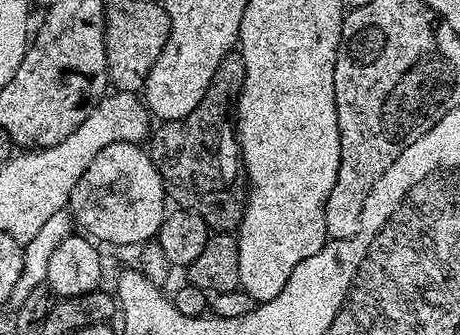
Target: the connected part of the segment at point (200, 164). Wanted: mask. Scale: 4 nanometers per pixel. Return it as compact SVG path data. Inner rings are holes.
M240 50L229 52L223 61L219 61L219 69L215 69L215 77L211 77L211 85L207 93L203 93L203 101L187 113L182 119L167 119L161 127L152 132L147 140L147 150L159 169L161 178L165 180L166 188L173 189L176 185L177 170L181 163L177 155L189 155L185 159L185 167L191 174L197 175L190 181L189 187L181 191L185 198L184 206L188 210L199 213L208 225L210 232L229 233L241 223L245 212L245 201L229 201L229 199L246 199L247 183L244 178L232 179L229 165L243 165L241 144L237 142L235 130L235 108L237 99L241 96L245 80L245 62ZM237 185L235 197L231 197L231 189Z

